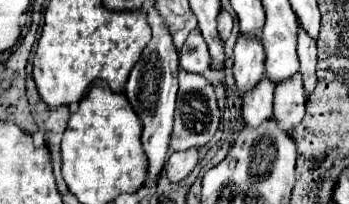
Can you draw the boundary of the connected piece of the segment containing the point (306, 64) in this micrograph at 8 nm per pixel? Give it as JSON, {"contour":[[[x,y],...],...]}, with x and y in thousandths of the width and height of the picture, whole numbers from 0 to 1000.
{"contour":[[[854,132],[854,299],[860,299],[860,358],[871,377],[877,456],[894,456],[905,417],[905,201],[888,201],[883,162],[871,162],[865,132]]]}

